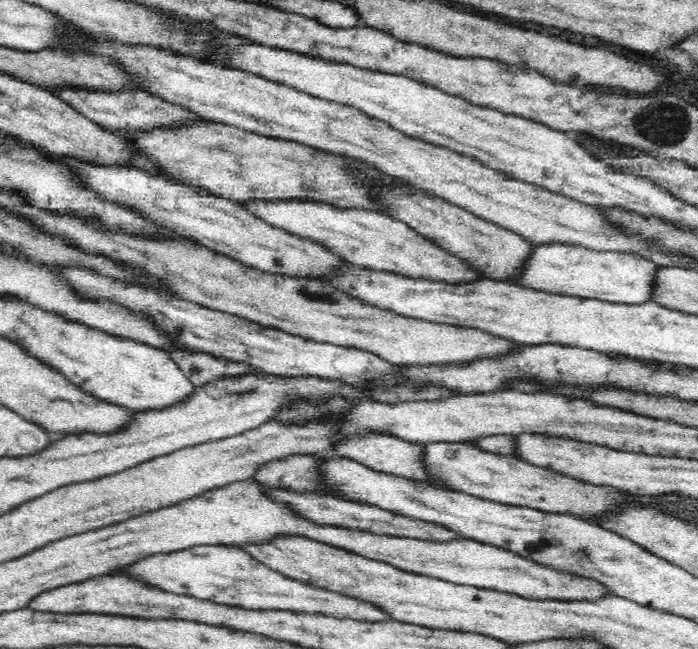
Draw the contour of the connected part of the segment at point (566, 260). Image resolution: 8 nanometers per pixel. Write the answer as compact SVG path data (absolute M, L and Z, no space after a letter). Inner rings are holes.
M570 243L540 244L530 256L518 284L549 293L638 305L656 300L656 276L663 267L654 259L634 251L598 251Z

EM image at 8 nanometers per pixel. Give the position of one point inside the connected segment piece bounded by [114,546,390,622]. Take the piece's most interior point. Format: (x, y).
(223, 574)

